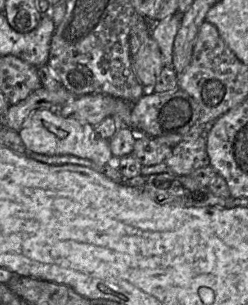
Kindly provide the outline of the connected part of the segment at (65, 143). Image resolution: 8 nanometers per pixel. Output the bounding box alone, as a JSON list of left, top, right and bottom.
[18,109,113,166]

